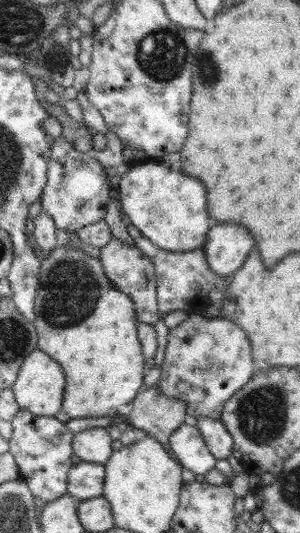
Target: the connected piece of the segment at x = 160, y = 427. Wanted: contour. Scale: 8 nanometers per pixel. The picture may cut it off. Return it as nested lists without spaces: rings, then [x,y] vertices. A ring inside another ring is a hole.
[[[157,385],[143,388],[132,403],[129,425],[156,438],[169,449],[170,434],[184,424],[188,404],[164,395]]]

